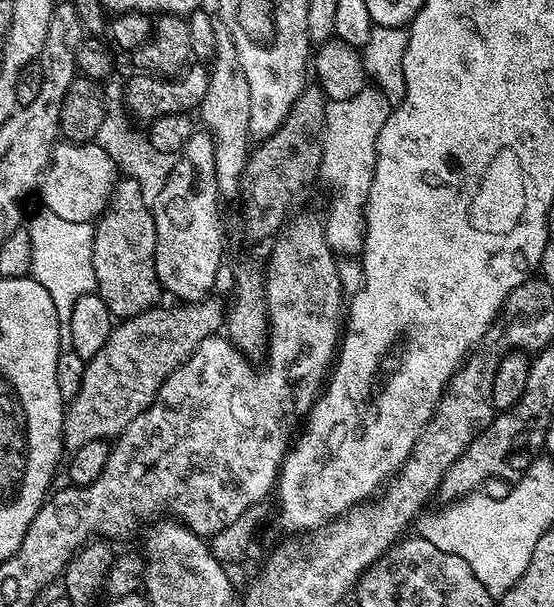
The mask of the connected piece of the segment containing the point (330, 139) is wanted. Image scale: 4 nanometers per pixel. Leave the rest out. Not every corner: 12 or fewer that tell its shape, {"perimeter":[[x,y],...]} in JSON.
{"perimeter":[[364,88],[328,100],[319,176],[331,188],[327,242],[363,251],[375,152],[389,116]]}

